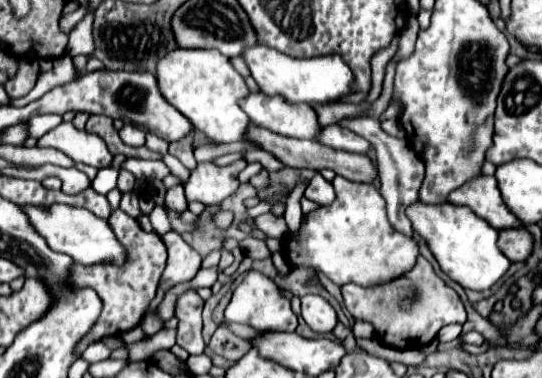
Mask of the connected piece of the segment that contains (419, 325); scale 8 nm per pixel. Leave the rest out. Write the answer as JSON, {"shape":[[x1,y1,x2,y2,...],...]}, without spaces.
{"shape":[[423,256,417,258,415,266,401,274,399,278,393,278,385,284,375,286,357,286,357,284,345,284,341,288,345,298,345,308,355,320,363,320,373,324,377,336,393,348,411,350,411,348,423,348,431,344,437,338,437,332,447,324,465,324,467,314,465,306,455,290,451,290,433,270,431,262]]}

